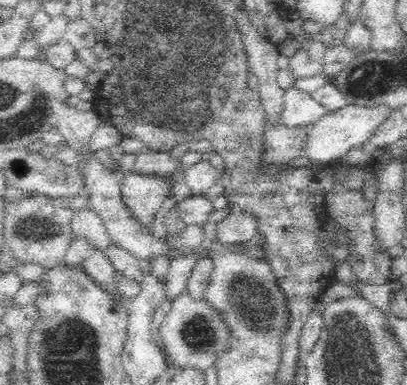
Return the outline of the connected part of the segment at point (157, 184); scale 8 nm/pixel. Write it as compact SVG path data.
M127 171L121 187L123 202L133 218L151 228L162 203L171 195L173 181L161 174L140 174Z

